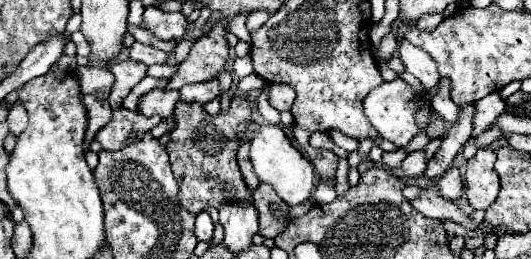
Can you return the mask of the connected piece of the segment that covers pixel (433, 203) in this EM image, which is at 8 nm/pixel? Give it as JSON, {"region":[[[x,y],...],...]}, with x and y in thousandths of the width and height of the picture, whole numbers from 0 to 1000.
{"region":[[[798,726],[795,734],[795,757],[787,772],[776,772],[776,795],[795,819],[798,834],[810,834],[810,842],[847,842],[855,849],[859,865],[866,865],[870,880],[885,888],[885,896],[908,896],[908,903],[927,903],[934,911],[934,927],[949,903],[968,903],[964,888],[953,888],[949,873],[927,873],[919,857],[904,857],[904,865],[893,865],[889,834],[881,834],[878,819],[870,819],[855,780],[840,772],[829,757],[829,741],[821,726]]]}

